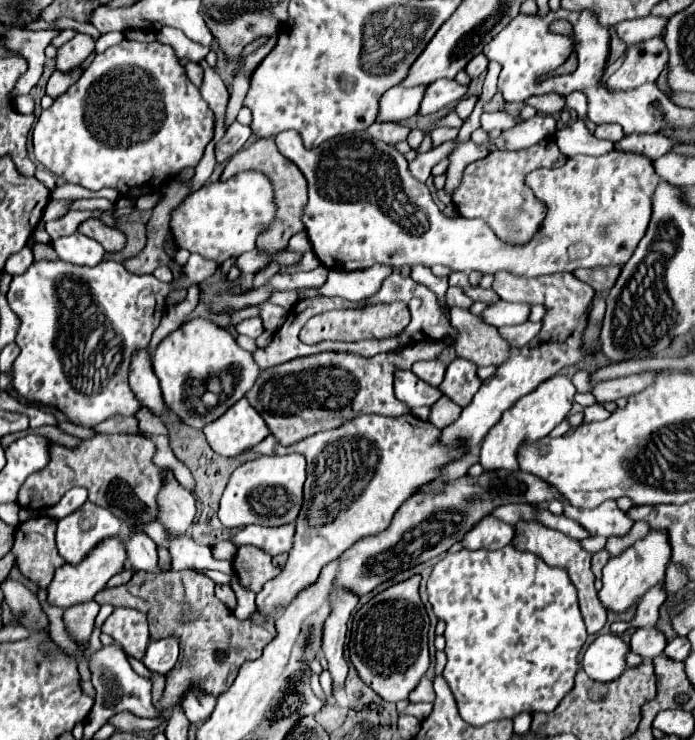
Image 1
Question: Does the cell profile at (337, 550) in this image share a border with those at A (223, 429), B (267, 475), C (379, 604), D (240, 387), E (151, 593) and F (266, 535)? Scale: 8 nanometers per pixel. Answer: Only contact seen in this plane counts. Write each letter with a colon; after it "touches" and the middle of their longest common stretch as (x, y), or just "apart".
A: touches (260, 441)
B: touches (305, 478)
C: apart
D: apart
E: touches (260, 622)
F: touches (293, 538)

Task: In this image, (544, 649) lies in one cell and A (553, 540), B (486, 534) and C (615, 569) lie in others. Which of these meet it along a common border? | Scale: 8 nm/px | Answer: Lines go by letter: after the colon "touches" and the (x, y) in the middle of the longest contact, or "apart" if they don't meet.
A: touches (567, 575)
B: touches (487, 549)
C: apart

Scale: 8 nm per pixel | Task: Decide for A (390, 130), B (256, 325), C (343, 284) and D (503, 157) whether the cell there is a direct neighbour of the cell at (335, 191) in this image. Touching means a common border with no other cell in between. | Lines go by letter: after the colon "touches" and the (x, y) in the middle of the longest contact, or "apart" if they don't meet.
A: touches (378, 139)
B: apart
C: touches (364, 267)
D: touches (534, 194)

